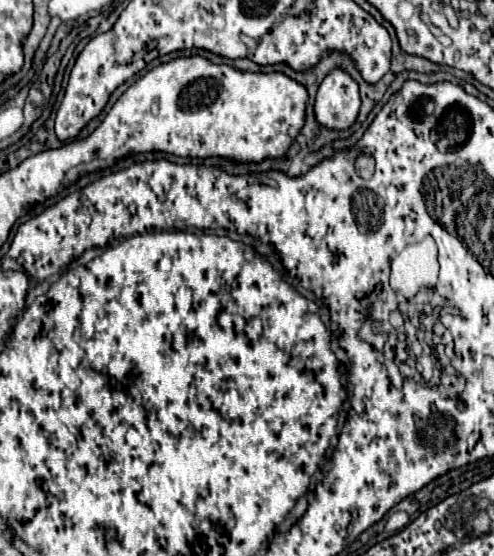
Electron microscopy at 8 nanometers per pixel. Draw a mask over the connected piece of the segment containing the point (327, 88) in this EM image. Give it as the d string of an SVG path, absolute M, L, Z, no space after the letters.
M342 69L330 71L318 87L316 119L328 129L348 129L360 111L358 83Z

